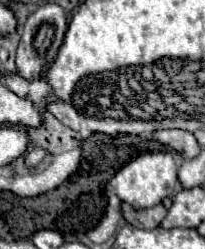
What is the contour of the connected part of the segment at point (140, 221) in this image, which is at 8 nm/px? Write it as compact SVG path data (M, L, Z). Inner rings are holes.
M123 204L123 218L137 228L157 228L163 222L165 214L167 214L167 208L163 204L157 204L153 208L145 208L139 212L135 212L129 204Z

